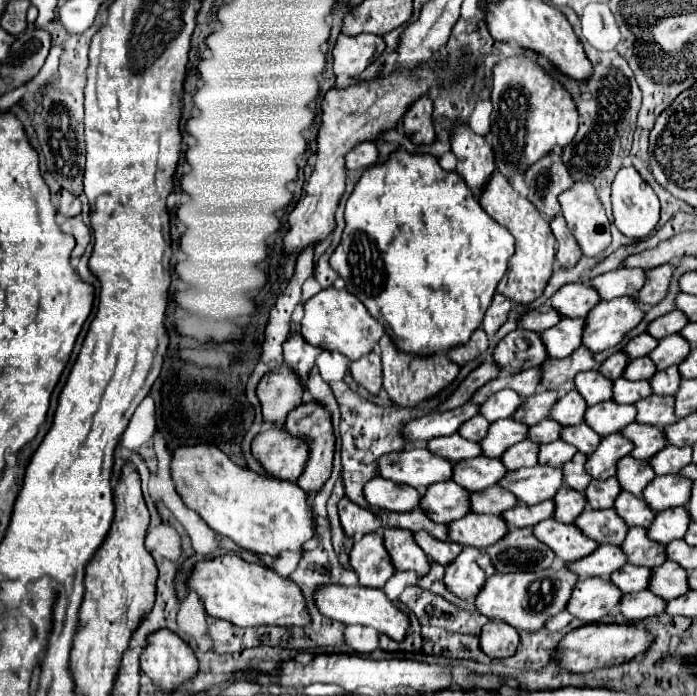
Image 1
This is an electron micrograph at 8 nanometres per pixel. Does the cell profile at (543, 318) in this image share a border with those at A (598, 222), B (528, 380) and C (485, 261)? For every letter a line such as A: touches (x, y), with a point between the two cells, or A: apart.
A: apart
B: apart
C: apart

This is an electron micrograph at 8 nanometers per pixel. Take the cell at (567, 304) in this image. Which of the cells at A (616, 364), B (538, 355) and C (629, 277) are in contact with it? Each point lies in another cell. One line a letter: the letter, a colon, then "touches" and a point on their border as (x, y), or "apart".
A: apart
B: apart
C: touches (595, 289)

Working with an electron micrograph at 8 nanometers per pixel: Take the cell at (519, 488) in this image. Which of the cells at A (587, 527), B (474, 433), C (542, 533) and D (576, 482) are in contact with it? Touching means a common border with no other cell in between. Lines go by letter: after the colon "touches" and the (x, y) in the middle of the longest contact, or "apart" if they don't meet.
A: apart
B: apart
C: apart
D: touches (563, 475)

